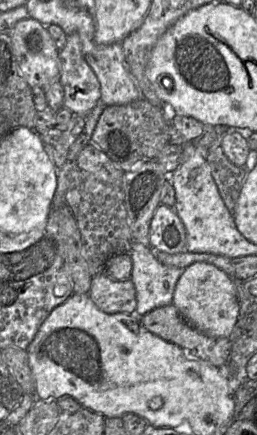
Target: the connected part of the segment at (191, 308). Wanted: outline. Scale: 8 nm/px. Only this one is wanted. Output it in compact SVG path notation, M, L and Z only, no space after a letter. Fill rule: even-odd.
M195 262L184 269L176 284L172 304L191 326L210 337L229 338L238 320L239 302L233 279L206 262Z

